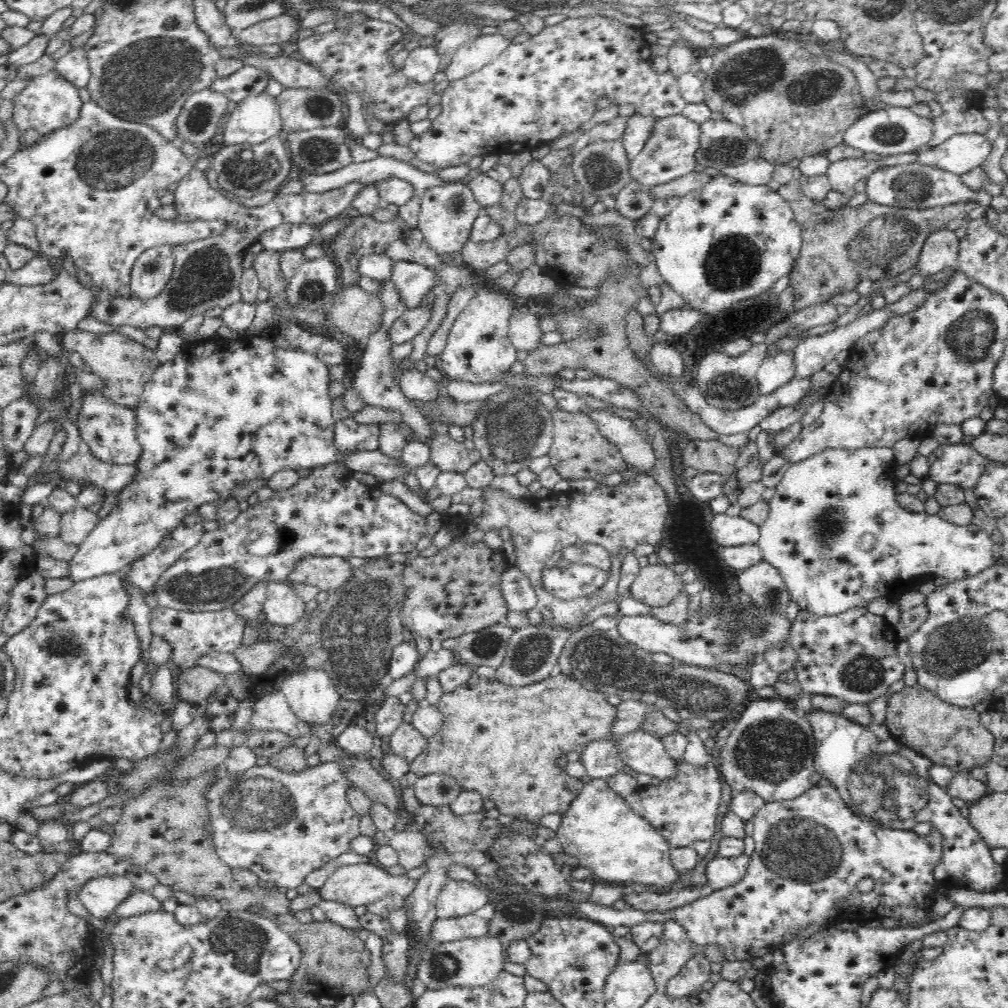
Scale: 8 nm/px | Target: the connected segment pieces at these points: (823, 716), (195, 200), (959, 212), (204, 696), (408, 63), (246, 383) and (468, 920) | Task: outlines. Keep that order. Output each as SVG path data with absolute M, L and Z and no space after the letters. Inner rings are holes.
M812 710L807 715L810 720L811 728L815 735L815 758L814 766L817 772L826 780L831 781L832 786L837 789L840 794L840 799L844 803L852 804L850 800L850 794L848 794L848 776L850 776L850 770L852 766L858 762L858 760L864 760L866 756L874 754L870 750L870 746L880 746L882 742L878 740L869 728L858 725L846 718L843 718L841 714L832 713L818 713L818 711ZM862 738L862 746L856 746L856 740Z
M192 167L188 174L180 181L177 182L174 188L174 201L173 205L178 216L176 221L186 222L193 221L194 219L222 219L226 221L227 230L220 235L212 236L203 240L196 240L176 246L174 248L175 255L175 268L172 279L165 287L161 296L157 298L142 301L134 299L130 296L122 299L113 299L101 297L98 304L94 304L92 310L86 316L94 318L102 323L112 326L131 325L142 330L152 326L159 326L161 328L180 327L183 325L190 316L194 314L204 314L207 310L219 306L222 309L229 308L232 304L242 301L241 290L239 289L241 279L243 276L242 261L246 252L252 244L259 243L261 237L270 230L280 226L284 223L308 223L319 227L320 224L327 220L336 218L341 212L344 212L349 207L349 202L352 202L354 195L366 184L354 182L340 188L333 188L326 192L306 192L302 190L298 193L280 194L276 195L270 202L264 206L246 207L238 203L236 200L229 200L228 197L222 195L220 188L213 188L210 182L206 179L204 171Z
M794 179L780 185L777 193L792 207L794 218L799 228L802 229L801 254L790 272L789 287L794 295L794 304L788 316L815 305L829 303L829 300L838 300L838 296L852 289L855 289L861 296L866 296L872 291L875 281L894 278L907 270L916 268L923 245L932 233L944 229L950 220L968 216L971 210L979 206L975 202L955 202L946 206L915 209L903 206L892 207L868 199L865 204L858 207L846 205L832 210L807 197L801 191L799 181Z
M194 666L181 671L176 678L178 701L203 707L205 702L225 684L225 675L209 668Z
M436 44L430 46L419 46L414 48L404 60L402 68L407 77L418 83L429 81L434 74L440 71L442 58L438 53Z
M252 334L252 342L241 339L220 339L214 336L208 340L184 344L182 350L173 356L170 360L160 363L151 375L151 380L146 382L138 404L135 406L135 437L142 447L138 462L135 464L135 475L133 479L123 486L117 493L117 503L109 510L108 514L100 520L96 526L88 533L88 536L80 544L76 556L68 562L68 576L78 582L84 579L121 572L130 564L145 558L150 552L158 548L158 544L170 536L182 522L191 515L198 512L202 504L210 502L224 502L228 500L236 488L242 484L254 480L268 480L274 473L280 472L285 468L298 470L298 468L314 469L326 464L341 464L346 470L352 472L365 472L372 474L378 481L400 480L404 482L404 476L413 472L413 468L408 467L402 460L394 460L382 454L379 449L356 449L351 453L346 453L338 449L335 441L336 420L332 417L331 402L328 397L331 379L329 376L329 367L309 352L302 352L294 349L285 349L274 346L269 339L264 339L257 334Z
M488 901L467 915L444 920L437 918L432 926L433 944L486 936L494 914L495 902Z

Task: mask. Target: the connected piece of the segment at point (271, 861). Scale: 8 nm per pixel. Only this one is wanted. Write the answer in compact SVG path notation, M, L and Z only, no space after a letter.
M334 762L316 764L316 766L302 769L302 772L296 773L281 772L281 770L269 765L257 765L239 774L223 773L216 784L205 794L205 798L208 800L208 811L210 811L210 827L212 827L215 850L217 850L217 854L221 857L221 860L231 868L238 866L239 868L252 870L252 872L257 874L262 885L273 885L284 891L289 888L298 888L298 886L303 884L308 874L323 868L331 860L350 851L351 840L360 835L359 822L361 815L354 812L352 806L350 806L346 799L346 790L348 790L348 788L350 788L350 783L348 783L346 777L340 773L338 763Z

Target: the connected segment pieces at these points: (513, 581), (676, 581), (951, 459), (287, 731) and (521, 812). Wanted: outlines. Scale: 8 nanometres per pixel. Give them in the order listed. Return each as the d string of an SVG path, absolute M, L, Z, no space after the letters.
M518 566L509 567L502 574L501 587L510 612L530 612L537 605L537 594L530 579Z
M663 562L641 568L628 594L650 606L666 606L684 588L682 576Z
M958 443L939 445L928 456L928 464L928 476L937 484L974 491L980 476L990 464L994 464L994 460L982 456L966 443Z
M281 690L266 692L262 698L253 702L253 706L250 731L278 730L294 740L310 733L310 725L296 717Z
M557 669L551 672L545 679L534 681L527 685L504 685L498 679L486 680L486 678L480 678L475 672L472 672L464 684L458 685L458 688L455 688L452 692L442 693L442 696L437 702L437 708L443 714L442 728L438 732L435 732L432 738L428 738L426 749L418 758L412 760L410 772L418 775L418 777L424 777L430 774L448 774L457 779L457 782L463 787L463 791L474 790L482 798L494 801L496 803L495 808L500 814L509 815L515 819L527 820L538 825L540 818L544 814L558 812L560 815L563 815L572 800L578 796L580 790L584 787L584 782L569 776L564 768L560 768L557 765L557 761L563 755L566 755L567 752L583 752L591 743L606 739L613 732L613 727L616 725L618 719L619 706L612 706L606 700L606 696L606 692L600 691L599 689L586 688L580 683L580 679L576 679L576 677Z

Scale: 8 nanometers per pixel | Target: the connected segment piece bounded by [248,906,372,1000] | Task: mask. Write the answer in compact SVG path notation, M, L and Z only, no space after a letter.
M250 906L248 910L272 919L274 924L286 932L301 950L299 965L289 978L288 994L298 996L300 992L310 992L317 998L329 997L336 1000L350 994L358 995L362 992L372 992L368 987L370 982L367 972L372 961L370 951L364 942L364 936L359 936L353 930L330 921L314 921L305 924L290 912L274 915L259 906Z

